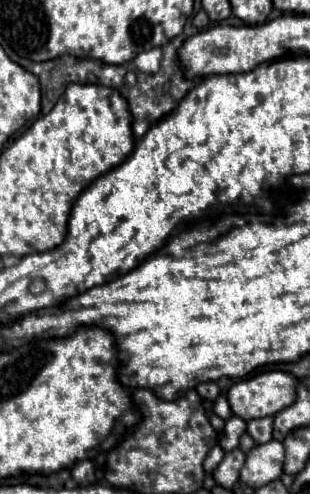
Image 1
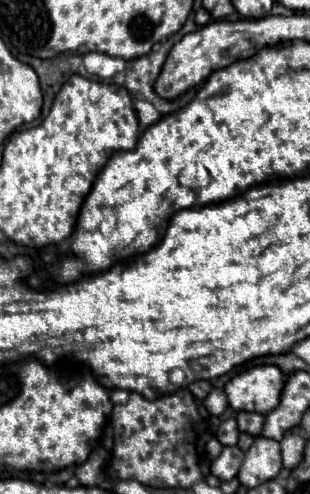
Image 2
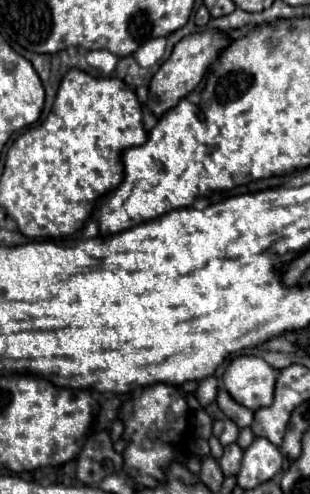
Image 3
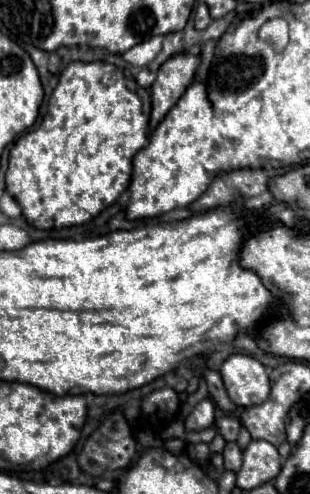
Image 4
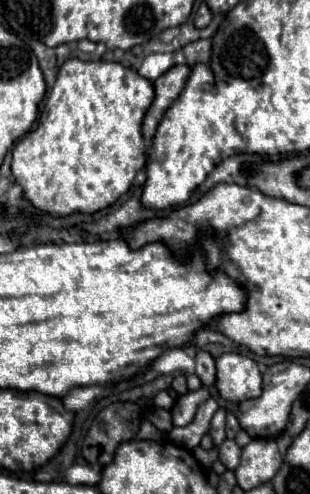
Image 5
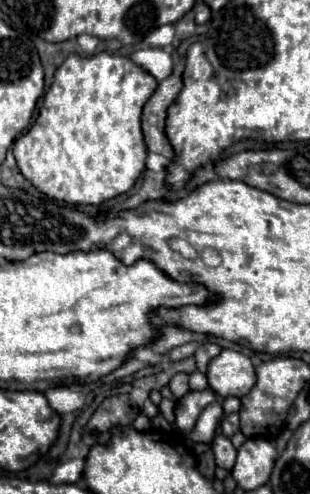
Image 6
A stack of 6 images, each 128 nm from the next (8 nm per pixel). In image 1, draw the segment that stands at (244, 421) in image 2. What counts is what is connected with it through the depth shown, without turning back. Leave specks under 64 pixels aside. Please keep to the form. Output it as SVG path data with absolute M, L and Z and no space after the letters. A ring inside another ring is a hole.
M256 418L256 420L248 420L246 422L246 432L258 442L264 444L268 440L272 440L272 418Z

